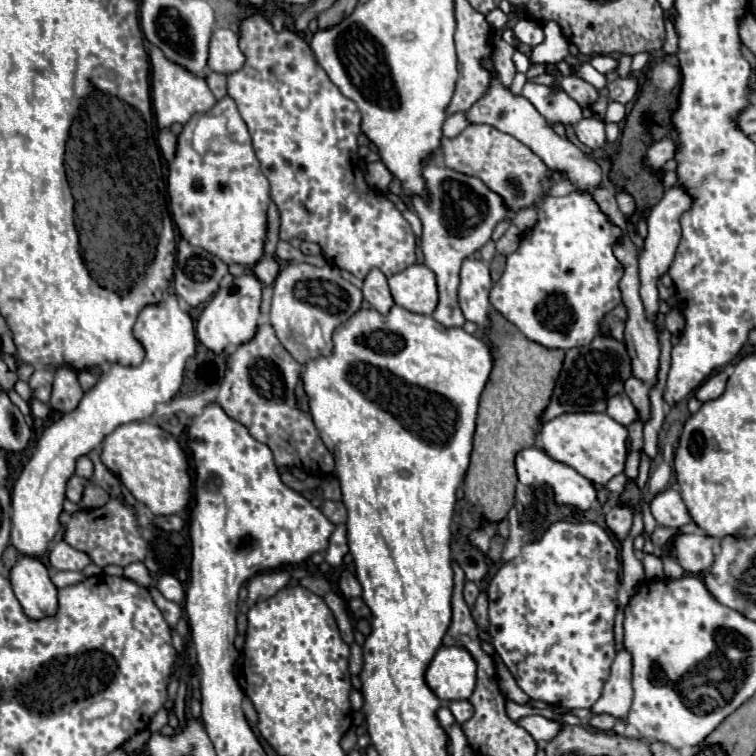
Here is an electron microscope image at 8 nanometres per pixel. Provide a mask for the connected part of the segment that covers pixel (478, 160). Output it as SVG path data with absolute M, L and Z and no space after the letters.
M468 125L458 137L444 137L440 149L446 167L482 179L492 191L504 197L510 211L536 205L544 199L544 189L552 185L552 181L548 179L550 171L536 153L532 153L524 143L520 143L512 135L506 135L490 125Z

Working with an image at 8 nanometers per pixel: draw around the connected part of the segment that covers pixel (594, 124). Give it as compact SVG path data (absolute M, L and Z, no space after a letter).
M586 117L576 123L574 127L576 137L582 145L588 149L600 149L606 145L606 133L604 133L604 123L596 117Z

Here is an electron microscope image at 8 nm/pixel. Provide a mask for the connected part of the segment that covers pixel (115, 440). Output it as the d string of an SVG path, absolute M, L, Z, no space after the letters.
M136 421L120 425L112 431L100 451L102 463L122 479L124 487L146 505L154 515L174 515L182 513L190 499L190 475L188 459L180 443L150 421Z

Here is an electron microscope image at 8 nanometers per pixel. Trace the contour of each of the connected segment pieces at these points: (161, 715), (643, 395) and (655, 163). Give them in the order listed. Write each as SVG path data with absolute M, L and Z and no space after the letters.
M162 707L162 709L152 717L152 721L150 721L150 727L148 727L148 729L150 729L152 733L160 731L160 729L168 723L168 715L170 715L170 711L168 711L166 707Z
M632 377L632 379L626 381L626 395L634 403L638 415L642 417L642 423L650 421L650 415L652 415L650 413L650 389L642 381Z
M670 137L660 139L658 143L652 143L650 151L646 151L646 163L650 163L650 167L658 167L658 169L672 157L674 157L674 141Z

